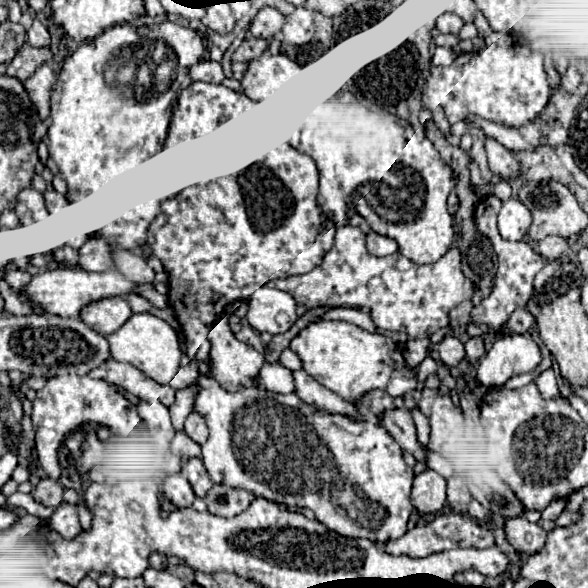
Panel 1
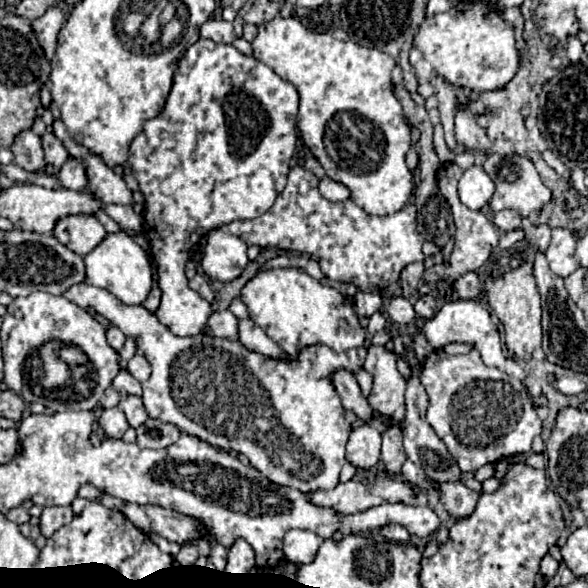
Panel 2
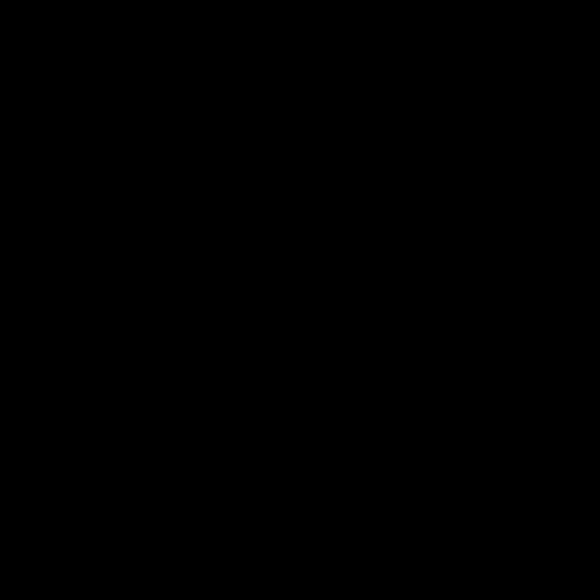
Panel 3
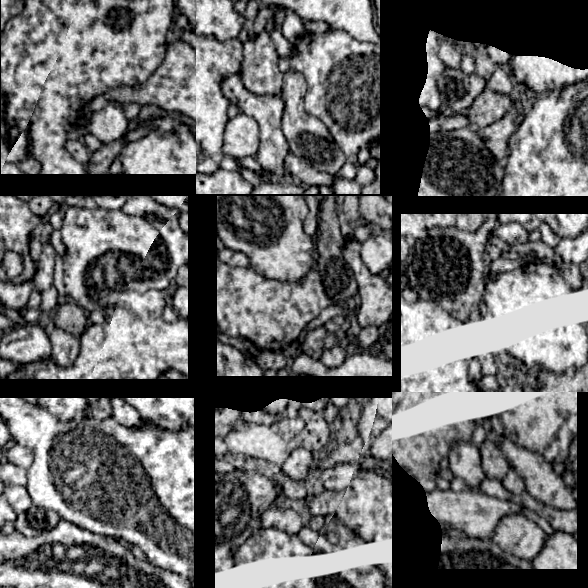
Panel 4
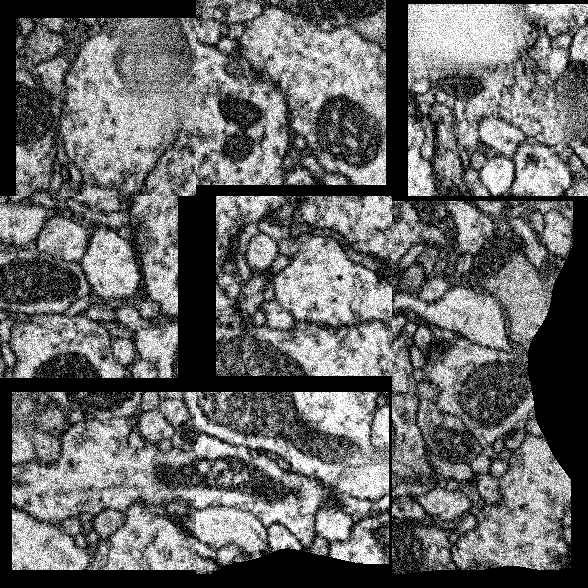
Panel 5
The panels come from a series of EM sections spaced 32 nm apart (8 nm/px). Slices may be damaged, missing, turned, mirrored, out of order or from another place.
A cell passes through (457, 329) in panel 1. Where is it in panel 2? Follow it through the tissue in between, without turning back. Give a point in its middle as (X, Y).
(411, 278)

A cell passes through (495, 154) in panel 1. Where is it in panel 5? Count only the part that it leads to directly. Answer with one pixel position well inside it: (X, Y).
(495, 133)

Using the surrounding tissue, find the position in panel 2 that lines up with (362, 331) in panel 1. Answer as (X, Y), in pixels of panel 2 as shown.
(311, 282)

